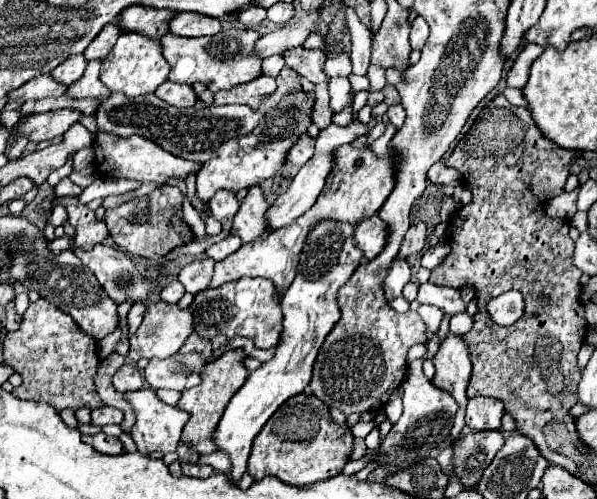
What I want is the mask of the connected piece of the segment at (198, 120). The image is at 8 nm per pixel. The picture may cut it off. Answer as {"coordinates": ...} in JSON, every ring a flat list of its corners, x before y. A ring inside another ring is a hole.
{"coordinates":[[285,66,277,76,277,92,271,94,269,98,263,98,261,108,257,112,253,112,249,106,211,106,203,110,195,110,195,108,181,110,161,102,155,94,145,94,141,98,125,98,125,94,111,92,97,108,95,118,99,124,99,132,111,132,117,136,139,134,143,138,157,142,161,148,165,148,175,156,193,162,207,162,211,158,213,148,221,146,221,142,227,142,229,138,249,134,265,116,267,108,277,106,281,98,285,98,287,94,295,94,297,90,301,90,301,76,289,66]]}

